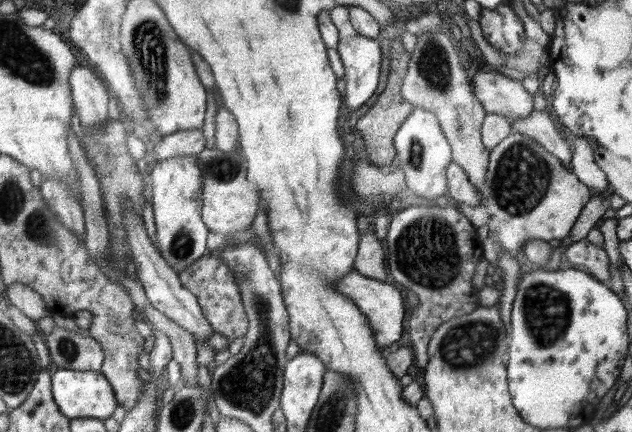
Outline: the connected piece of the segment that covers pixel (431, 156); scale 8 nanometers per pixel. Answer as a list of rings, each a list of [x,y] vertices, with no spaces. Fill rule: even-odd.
[[[414,107],[395,134],[394,148],[397,154],[395,163],[402,166],[409,195],[424,203],[434,204],[436,198],[448,194],[446,172],[447,166],[452,162],[451,146],[433,112]]]

